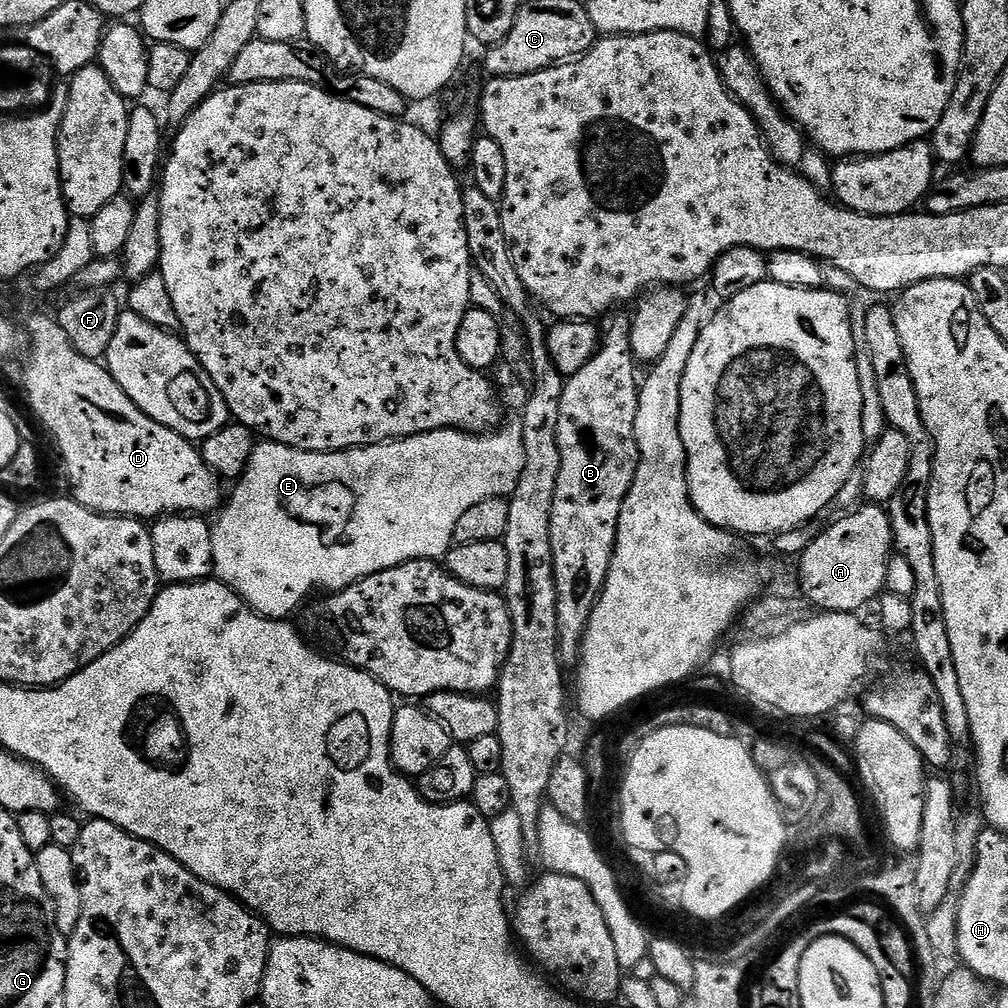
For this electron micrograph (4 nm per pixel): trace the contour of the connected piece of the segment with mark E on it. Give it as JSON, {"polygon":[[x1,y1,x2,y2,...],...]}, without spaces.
{"polygon":[[512,422,504,429,489,430,483,434,473,434,471,432,461,432,455,428,443,428,442,430,434,430,433,432,423,432,417,436,408,436,405,440,389,440,386,444,368,444,365,448,348,448,345,452,303,452,297,448,287,448,285,444,274,444,271,442,260,442,253,447,248,465,244,467,244,472,235,481,236,489,232,492,232,497,227,497,226,503,219,509,218,515,214,520,212,529,212,571,215,579,224,584,230,590,238,593,242,599,258,613,259,616,267,616,269,620,282,620,291,617,291,612,303,602,304,596,311,594,315,588,325,588,325,593,335,594,341,592,344,588,348,588,351,584,357,584,362,578,366,578,370,574,378,574,382,570,390,570,399,564,405,564,411,560,435,560,447,557,449,548,453,547,454,526,458,526,458,521,462,519,462,514,466,514,466,510,470,510,473,506,478,506,478,502,486,502,486,498,505,498,511,497,512,492,518,486,518,478,522,478,522,466,526,466,526,450,522,442,522,426,519,422]]}

